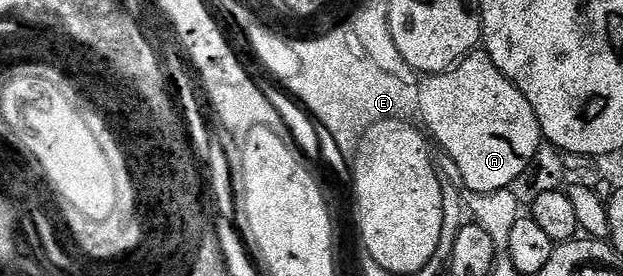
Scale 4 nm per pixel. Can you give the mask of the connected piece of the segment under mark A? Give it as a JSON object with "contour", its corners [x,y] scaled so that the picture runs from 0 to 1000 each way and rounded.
{"contour":[[[759,185],[737,236],[679,290],[673,297],[674,431],[711,565],[732,594],[743,681],[754,699],[820,685],[870,522],[867,449],[838,330],[775,185]]]}

